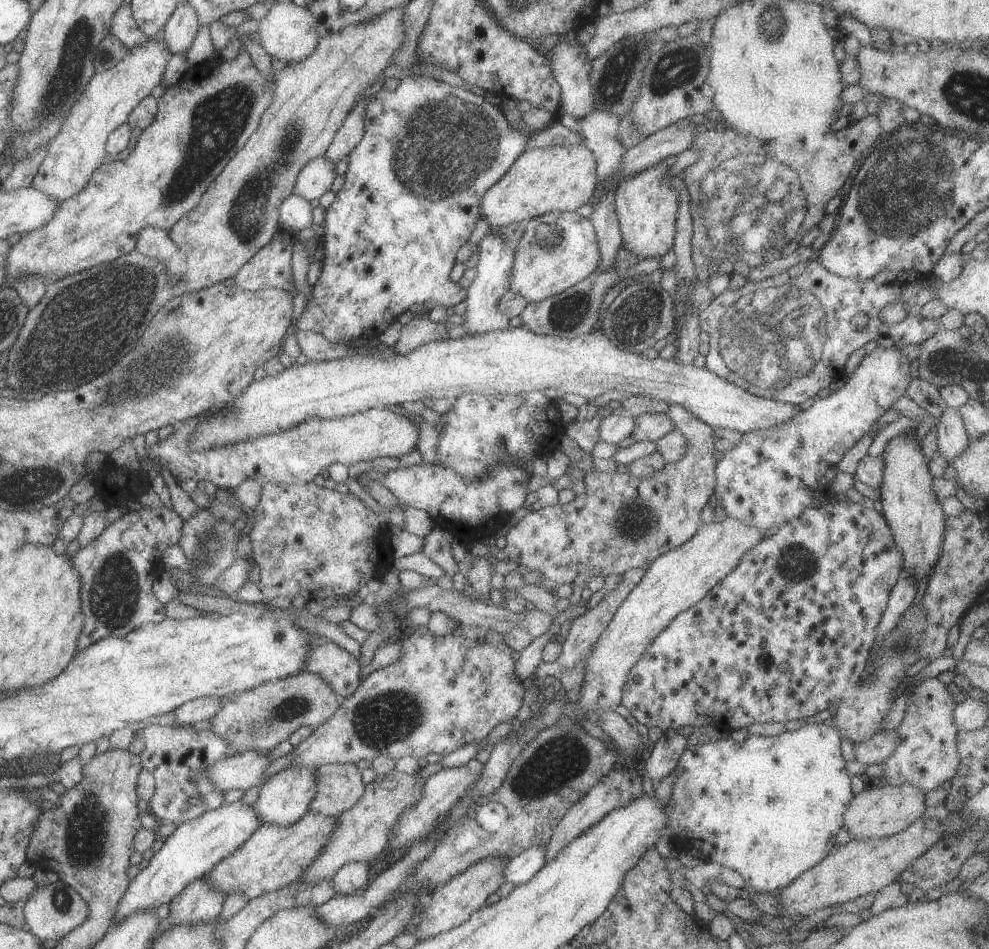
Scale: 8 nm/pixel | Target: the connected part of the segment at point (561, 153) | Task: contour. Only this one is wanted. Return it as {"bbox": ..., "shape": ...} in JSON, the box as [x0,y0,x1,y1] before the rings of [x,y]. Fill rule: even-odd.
{"bbox":[481,145,597,228],"shape":[[[556,145],[526,150],[516,159],[510,170],[486,191],[481,200],[481,216],[492,228],[501,228],[512,222],[527,223],[550,211],[576,211],[580,206],[591,203],[597,185],[597,160],[586,145]]]}

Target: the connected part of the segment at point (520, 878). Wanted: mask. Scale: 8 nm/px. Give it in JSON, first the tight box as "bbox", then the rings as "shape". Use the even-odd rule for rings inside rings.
{"bbox":[504,846,547,882],"shape":[[[531,846],[512,857],[504,869],[505,882],[528,882],[547,863],[547,846]]]}

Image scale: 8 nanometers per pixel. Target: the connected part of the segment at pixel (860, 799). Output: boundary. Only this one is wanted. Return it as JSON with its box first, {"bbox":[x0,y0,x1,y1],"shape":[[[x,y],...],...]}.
{"bbox":[845,783,927,839],"shape":[[[876,783],[858,793],[849,804],[845,814],[845,826],[854,839],[889,837],[906,830],[913,822],[921,819],[927,809],[925,792],[909,785],[886,785]]]}

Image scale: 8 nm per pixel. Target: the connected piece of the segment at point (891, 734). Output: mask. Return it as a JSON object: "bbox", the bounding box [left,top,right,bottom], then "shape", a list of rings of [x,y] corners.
{"bbox":[855,729,901,764],"shape":[[[892,729],[878,731],[872,739],[855,744],[855,755],[862,764],[884,764],[900,746],[901,736]]]}

